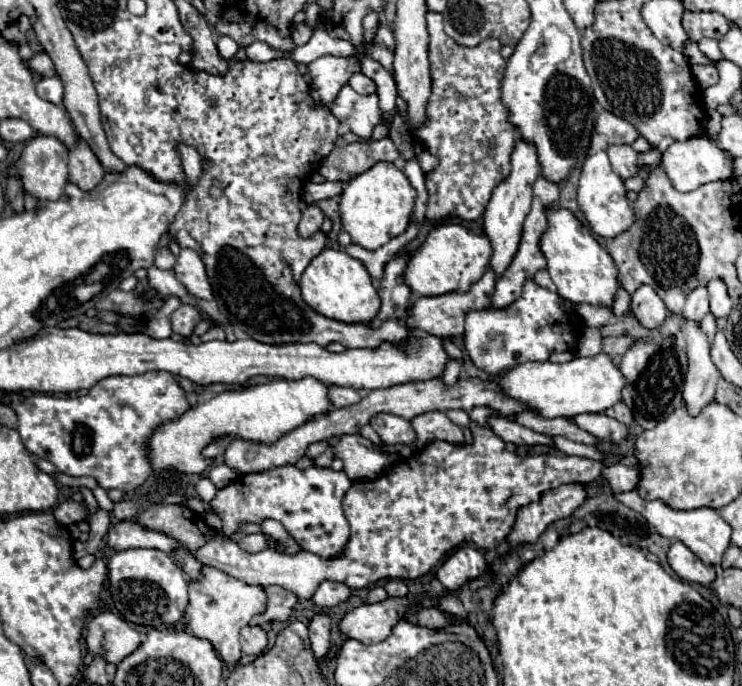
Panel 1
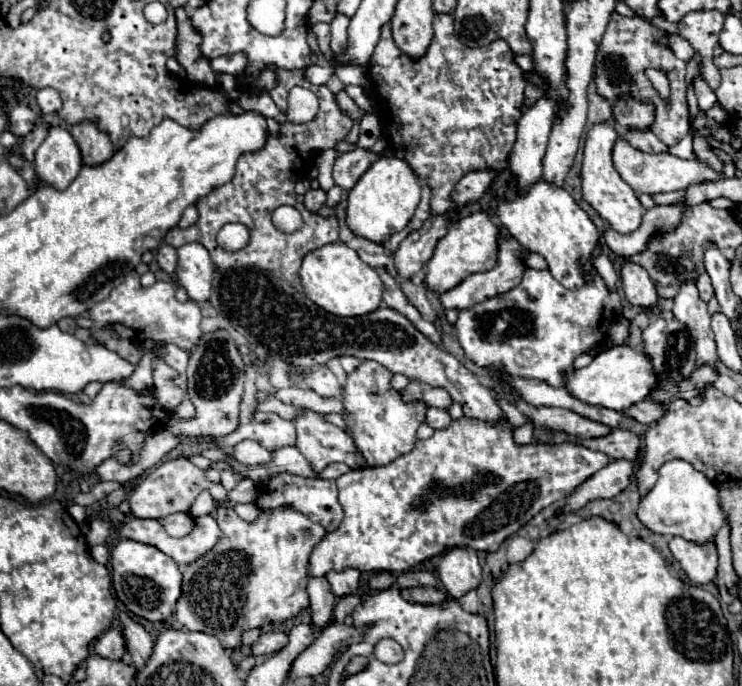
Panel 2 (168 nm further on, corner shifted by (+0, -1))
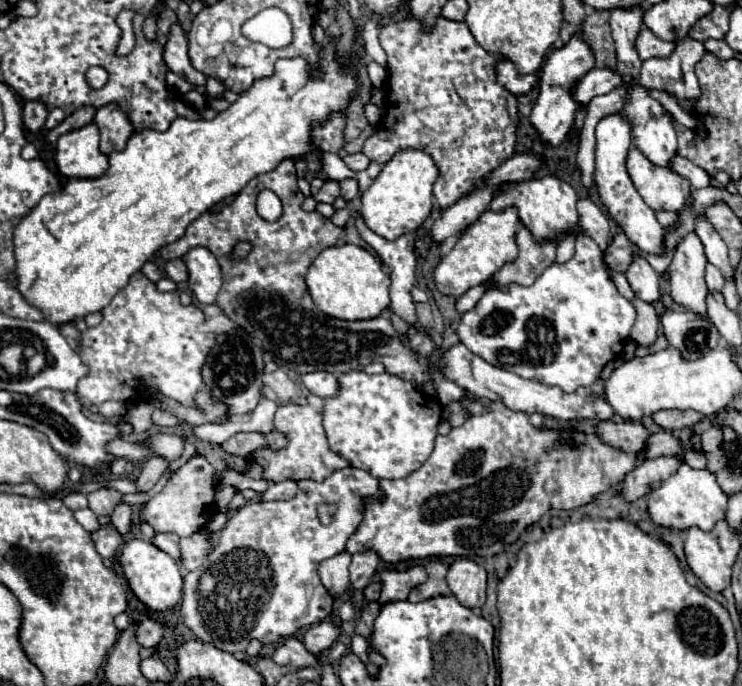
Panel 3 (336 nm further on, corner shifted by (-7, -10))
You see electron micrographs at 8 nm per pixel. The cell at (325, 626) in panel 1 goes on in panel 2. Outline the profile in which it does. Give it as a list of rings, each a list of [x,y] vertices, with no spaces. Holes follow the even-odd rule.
[[[310,579],[310,583],[308,583],[308,595],[310,595],[312,623],[318,625],[318,627],[328,625],[330,619],[332,619],[336,597],[328,589],[326,579]]]

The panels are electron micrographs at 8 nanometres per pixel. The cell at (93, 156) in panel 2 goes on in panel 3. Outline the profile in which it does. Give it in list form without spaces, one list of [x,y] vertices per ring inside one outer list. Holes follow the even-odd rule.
[[[117,104],[101,106],[93,122],[99,126],[101,150],[105,154],[111,154],[113,150],[121,150],[129,140],[129,136],[133,134],[133,124],[129,122],[129,116]]]

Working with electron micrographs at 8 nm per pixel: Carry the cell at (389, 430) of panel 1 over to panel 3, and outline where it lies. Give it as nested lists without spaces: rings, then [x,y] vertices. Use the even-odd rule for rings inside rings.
[[[361,370],[345,372],[339,376],[339,392],[333,398],[325,398],[323,406],[323,428],[327,434],[329,448],[349,460],[351,466],[361,468],[375,478],[405,478],[417,470],[431,454],[433,440],[437,436],[437,426],[443,416],[443,406],[437,398],[421,392],[413,382],[401,380],[393,374],[367,374]]]

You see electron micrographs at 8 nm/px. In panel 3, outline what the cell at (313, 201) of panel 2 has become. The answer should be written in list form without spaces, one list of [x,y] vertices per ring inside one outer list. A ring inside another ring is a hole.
[[[325,180],[325,184],[323,184],[323,188],[315,194],[315,200],[317,202],[327,202],[327,204],[333,204],[335,200],[337,200],[337,196],[339,196],[339,182],[337,180]]]

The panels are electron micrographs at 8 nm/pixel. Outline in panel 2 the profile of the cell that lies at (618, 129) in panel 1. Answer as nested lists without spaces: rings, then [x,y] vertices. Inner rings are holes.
[[[650,131],[650,133],[620,133],[632,147],[644,151],[644,153],[662,153],[668,151],[668,147]]]

